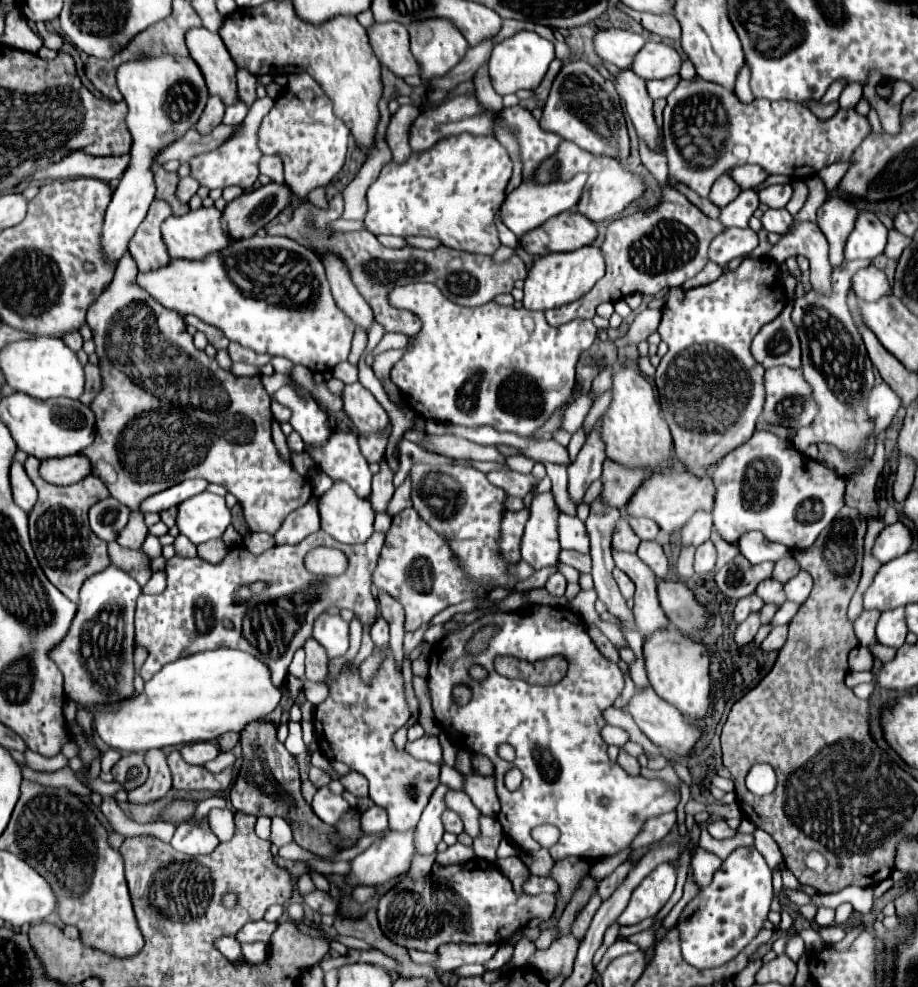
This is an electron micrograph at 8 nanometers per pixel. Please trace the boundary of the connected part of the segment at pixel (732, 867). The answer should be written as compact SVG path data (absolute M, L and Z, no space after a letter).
M740 847L732 851L710 887L702 887L700 893L688 903L678 919L682 955L698 969L720 967L736 957L752 937L762 929L772 903L772 871L756 847Z

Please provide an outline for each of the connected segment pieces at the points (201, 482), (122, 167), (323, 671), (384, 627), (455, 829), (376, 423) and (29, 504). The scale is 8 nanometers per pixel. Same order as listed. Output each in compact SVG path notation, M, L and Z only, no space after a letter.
M188 479L188 481L182 481L158 495L152 495L148 497L144 503L142 503L142 509L146 511L164 511L168 507L174 507L182 501L186 501L188 497L194 497L202 491L206 491L208 487L208 481L206 479Z
M74 151L68 157L64 157L60 163L56 163L52 167L46 167L46 169L40 169L36 175L26 179L24 183L28 183L28 181L42 181L42 179L74 179L74 177L92 177L92 179L100 179L100 181L108 183L112 179L120 179L122 177L122 173L126 171L128 159L130 159L128 155L120 155L120 157L94 157L94 155L88 155L84 151Z
M312 637L306 641L304 649L306 649L306 679L316 683L326 681L326 675L328 675L326 649L322 649L322 645L318 645L318 641Z
M380 615L374 623L374 627L370 629L370 635L372 635L372 641L374 645L388 645L388 623L384 621L384 617Z
M446 809L446 811L442 813L442 825L444 825L446 831L456 833L456 835L464 831L464 827L462 827L462 819L460 819L454 811L450 811L450 809Z
M362 383L346 385L342 391L342 401L344 401L344 411L354 421L360 433L378 431L390 423L388 413Z
M12 459L12 465L10 465L10 487L12 487L14 503L28 513L34 507L38 495L32 481L26 477L24 465L18 463L16 459Z

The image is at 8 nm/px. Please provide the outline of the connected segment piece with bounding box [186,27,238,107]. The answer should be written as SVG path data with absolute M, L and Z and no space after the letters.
M204 27L190 29L186 33L186 45L190 49L190 57L198 63L210 95L222 99L226 107L238 103L236 91L236 63L232 61L224 41L218 33L210 33Z

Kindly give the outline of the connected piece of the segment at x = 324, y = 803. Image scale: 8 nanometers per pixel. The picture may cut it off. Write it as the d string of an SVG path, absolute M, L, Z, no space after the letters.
M322 787L316 791L314 801L312 801L312 809L314 813L328 825L334 825L338 821L338 817L342 817L342 813L346 813L350 805L342 799L342 795L334 795L330 793L328 787Z

